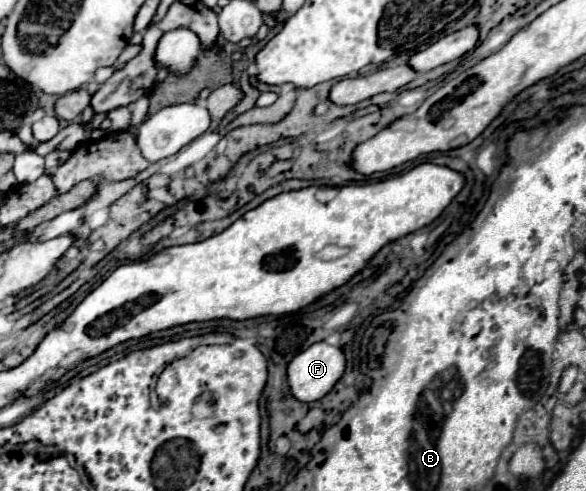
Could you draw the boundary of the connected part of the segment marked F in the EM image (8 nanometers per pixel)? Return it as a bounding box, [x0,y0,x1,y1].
[287,341,345,401]

